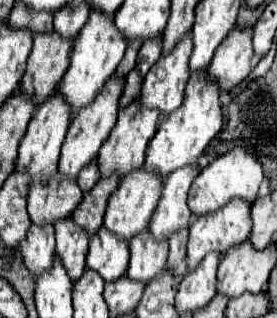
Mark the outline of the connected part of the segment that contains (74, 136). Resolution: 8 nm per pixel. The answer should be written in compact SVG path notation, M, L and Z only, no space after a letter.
M112 74L112 78L108 78L108 86L104 86L100 98L96 98L96 102L92 102L92 106L88 106L88 110L80 110L80 114L76 114L76 118L72 118L72 124L68 128L66 140L62 144L62 154L60 154L60 162L58 162L58 170L70 178L76 178L78 172L82 170L82 166L86 166L100 150L102 142L108 138L110 130L116 124L116 116L118 116L118 102L124 90L126 78Z

